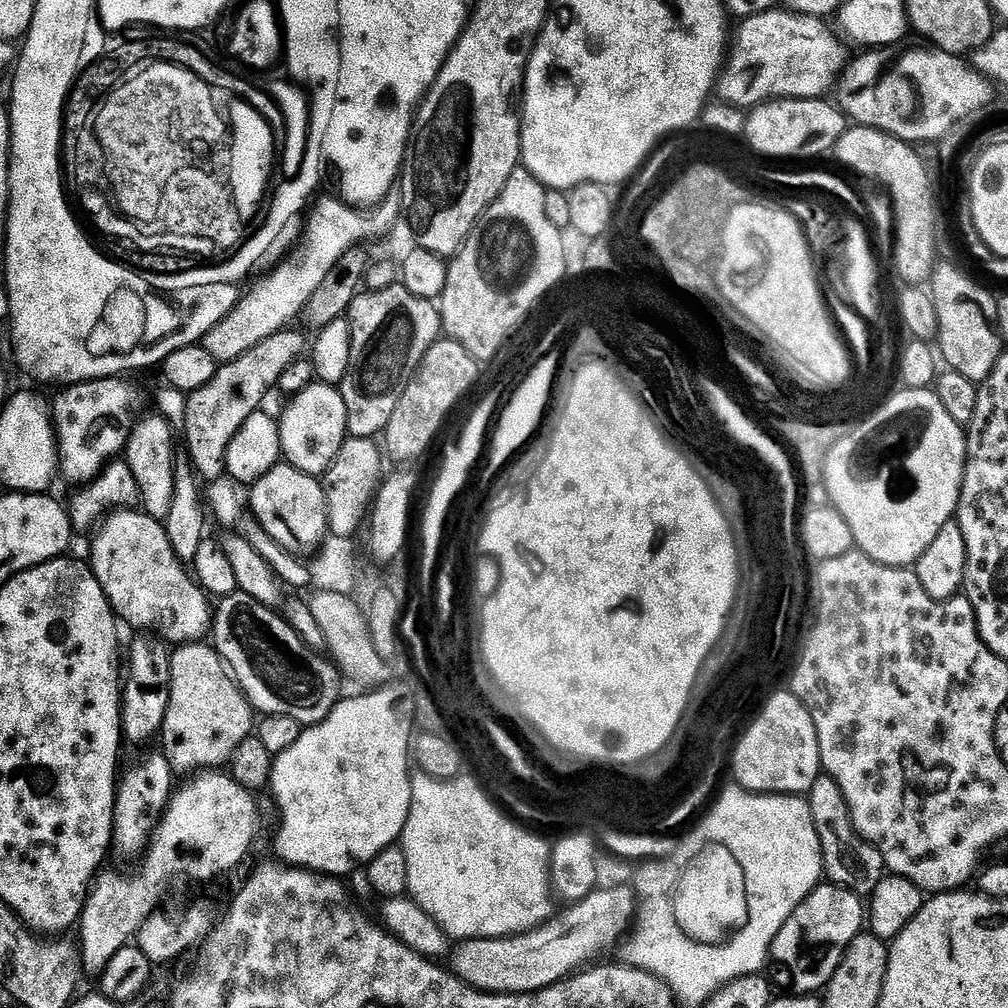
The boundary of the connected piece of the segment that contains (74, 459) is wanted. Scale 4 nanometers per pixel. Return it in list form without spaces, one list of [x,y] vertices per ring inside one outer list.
[[[122,378],[84,380],[81,384],[69,384],[51,401],[51,418],[55,425],[56,443],[59,447],[59,467],[66,475],[83,478],[95,475],[117,454],[123,453],[128,442],[129,429],[134,423],[132,416],[132,390]]]

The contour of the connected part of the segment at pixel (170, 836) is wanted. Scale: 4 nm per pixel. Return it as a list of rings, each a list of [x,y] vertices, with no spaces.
[[[197,771],[171,793],[167,808],[159,817],[160,825],[155,825],[139,861],[141,864],[133,872],[104,870],[95,877],[78,921],[78,944],[89,977],[99,977],[110,958],[125,948],[142,924],[161,907],[160,899],[167,894],[171,880],[179,876],[188,880],[212,880],[234,871],[247,858],[256,840],[257,797],[231,775],[222,773]]]

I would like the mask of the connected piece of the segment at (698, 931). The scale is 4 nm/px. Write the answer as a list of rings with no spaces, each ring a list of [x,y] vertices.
[[[739,786],[731,787],[717,798],[716,805],[708,813],[703,813],[702,827],[683,846],[678,846],[676,860],[670,861],[670,866],[664,869],[662,879],[658,882],[648,880],[648,884],[638,890],[642,897],[642,911],[638,916],[638,927],[631,933],[630,939],[627,941],[627,944],[629,943],[627,963],[643,972],[651,972],[672,992],[676,991],[675,997],[684,1004],[688,1002],[702,1006],[719,988],[723,988],[732,980],[737,980],[739,976],[754,976],[763,973],[765,971],[764,963],[769,963],[772,943],[778,930],[782,930],[786,918],[818,887],[824,876],[824,859],[818,830],[814,830],[814,818],[810,814],[810,806],[803,795],[761,794],[747,792],[745,788]]]

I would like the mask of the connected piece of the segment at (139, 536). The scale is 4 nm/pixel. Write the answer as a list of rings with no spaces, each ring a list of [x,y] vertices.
[[[116,510],[111,514],[92,544],[90,567],[111,602],[112,611],[125,625],[133,624],[136,630],[155,630],[172,646],[203,641],[213,627],[214,608],[208,605],[210,600],[204,589],[193,580],[171,548],[165,525],[142,510]]]

